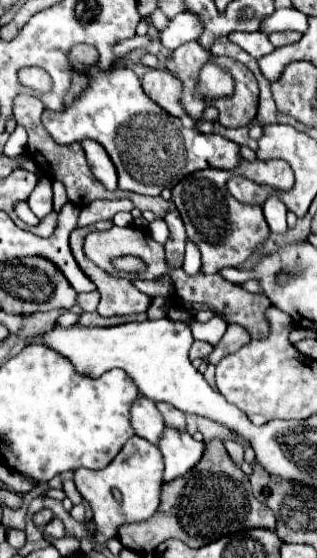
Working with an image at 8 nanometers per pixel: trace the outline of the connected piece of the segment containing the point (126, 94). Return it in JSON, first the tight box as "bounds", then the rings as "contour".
{"bounds":[43,45,241,195],"contour":[[[75,45],[69,51],[69,61],[73,61],[73,67],[79,69],[81,75],[89,79],[87,89],[71,103],[67,105],[61,113],[53,111],[43,111],[43,125],[49,131],[49,135],[60,145],[70,145],[81,141],[81,133],[85,137],[95,139],[105,147],[107,153],[123,153],[125,159],[121,161],[119,155],[113,159],[117,177],[119,177],[119,189],[121,191],[131,191],[131,193],[141,193],[141,195],[161,195],[163,189],[173,189],[181,177],[199,171],[199,169],[233,169],[239,163],[241,157],[241,147],[237,143],[231,143],[223,139],[221,135],[209,133],[203,135],[197,129],[185,129],[181,121],[167,111],[163,111],[153,99],[149,99],[141,87],[141,81],[129,67],[113,67],[113,69],[97,69],[97,49],[89,45]]]}

